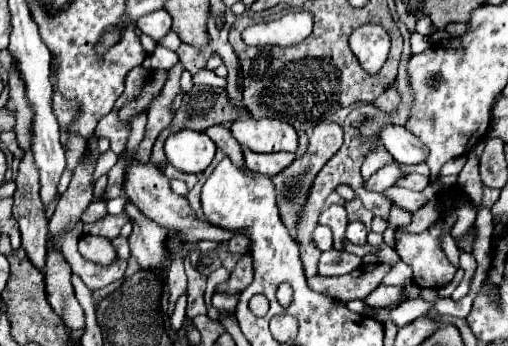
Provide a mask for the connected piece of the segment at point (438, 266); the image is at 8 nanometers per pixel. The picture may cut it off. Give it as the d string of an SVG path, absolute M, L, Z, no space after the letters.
M454 186L454 188L444 188L438 192L438 200L442 202L442 214L436 222L430 224L430 228L426 228L424 232L420 234L410 234L410 232L404 232L400 228L394 230L396 238L398 238L398 254L400 254L400 260L406 262L408 266L412 266L414 270L414 282L422 288L444 288L446 284L452 282L454 274L456 274L456 266L448 260L446 252L442 250L442 236L446 232L452 230L452 226L456 224L456 218L458 218L458 198L460 198L460 190Z

